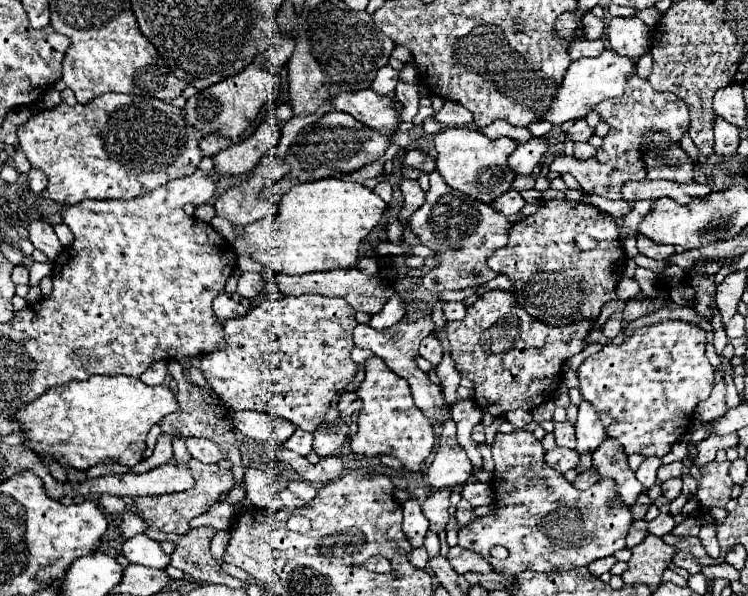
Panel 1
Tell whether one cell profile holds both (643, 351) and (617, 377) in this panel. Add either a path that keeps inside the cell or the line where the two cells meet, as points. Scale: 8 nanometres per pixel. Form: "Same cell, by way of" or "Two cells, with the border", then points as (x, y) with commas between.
Same cell, by way of (624, 373)

